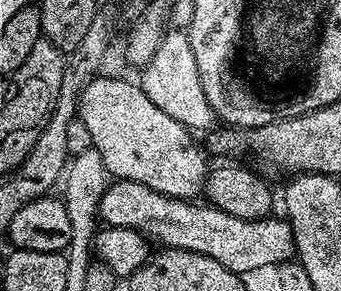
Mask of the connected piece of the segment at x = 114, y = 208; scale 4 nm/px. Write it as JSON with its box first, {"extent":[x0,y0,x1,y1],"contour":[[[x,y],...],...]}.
{"extent":[99,179,295,274],"contour":[[[114,179],[108,185],[102,194],[99,216],[108,227],[135,230],[150,241],[158,240],[165,248],[207,254],[207,258],[215,258],[219,266],[227,266],[227,270],[238,274],[259,266],[284,264],[295,254],[293,231],[285,218],[235,218],[235,214],[227,214],[208,203],[179,200],[130,180]]]}

